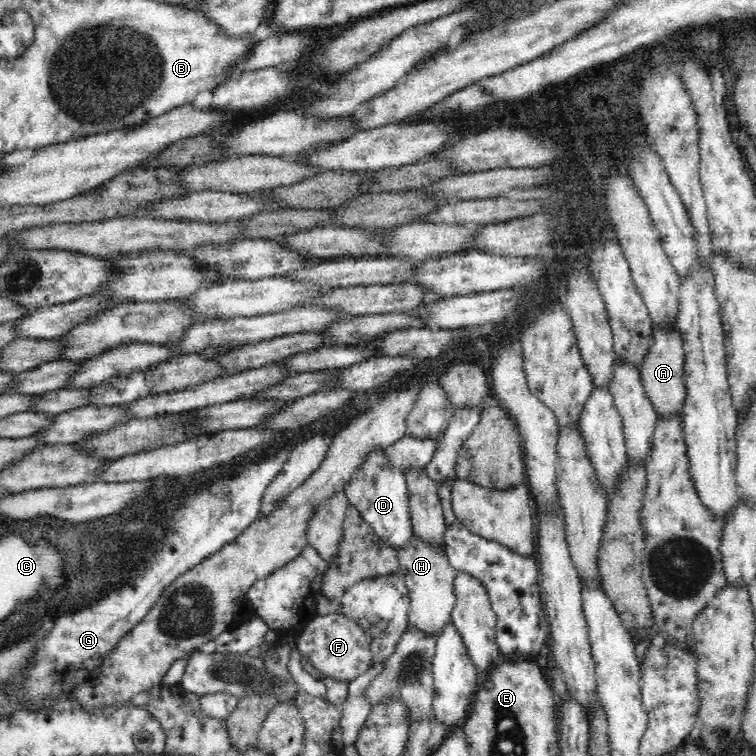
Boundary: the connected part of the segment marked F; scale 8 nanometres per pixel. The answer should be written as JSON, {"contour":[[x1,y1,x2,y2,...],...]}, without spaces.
{"contour":[[342,612,316,614,303,631,294,637,297,651,301,653,301,656,308,654,310,663,314,665,314,669,322,673,322,677,326,675,349,683,372,667,370,641,364,629,356,621,344,616]]}

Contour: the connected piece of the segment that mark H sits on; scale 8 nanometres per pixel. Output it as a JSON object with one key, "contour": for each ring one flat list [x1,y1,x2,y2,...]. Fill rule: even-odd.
{"contour":[[412,535,412,538,397,550,397,556,399,567,396,574,404,579,410,599,409,626,432,633,437,638,451,619,455,605,453,584,457,575,456,569,450,564,445,549,440,545,426,543,416,535]]}

